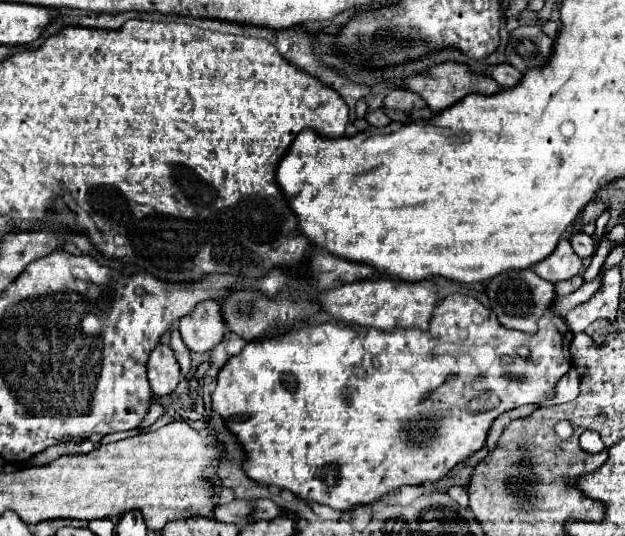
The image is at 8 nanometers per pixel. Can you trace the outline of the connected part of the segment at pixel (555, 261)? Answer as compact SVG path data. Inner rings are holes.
M561 238L555 252L551 256L547 256L545 260L541 260L539 264L533 266L533 272L537 276L541 276L547 282L561 282L561 280L571 280L573 276L577 276L581 270L581 258L573 252L569 240Z

